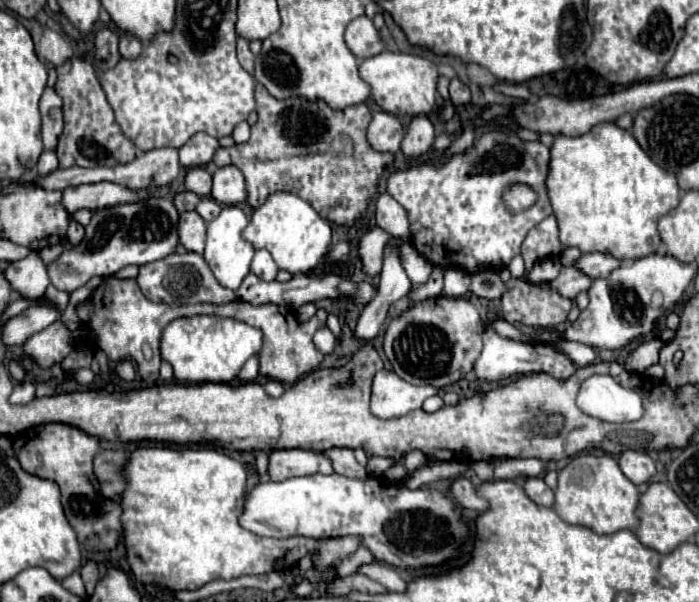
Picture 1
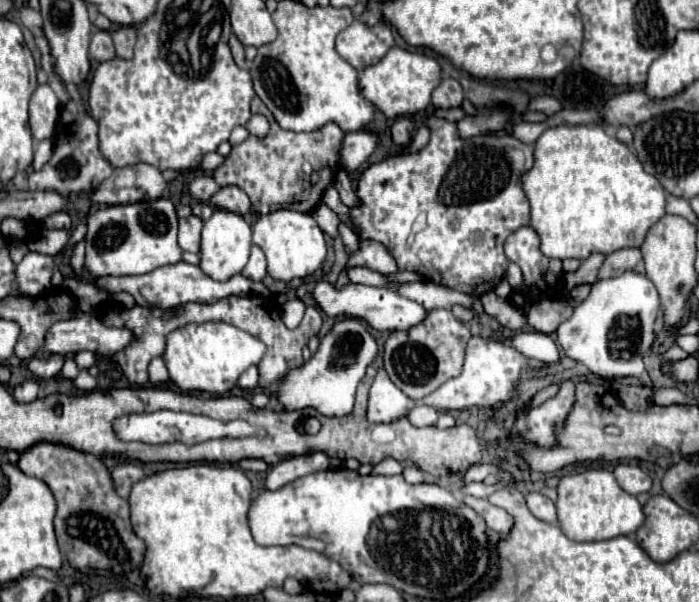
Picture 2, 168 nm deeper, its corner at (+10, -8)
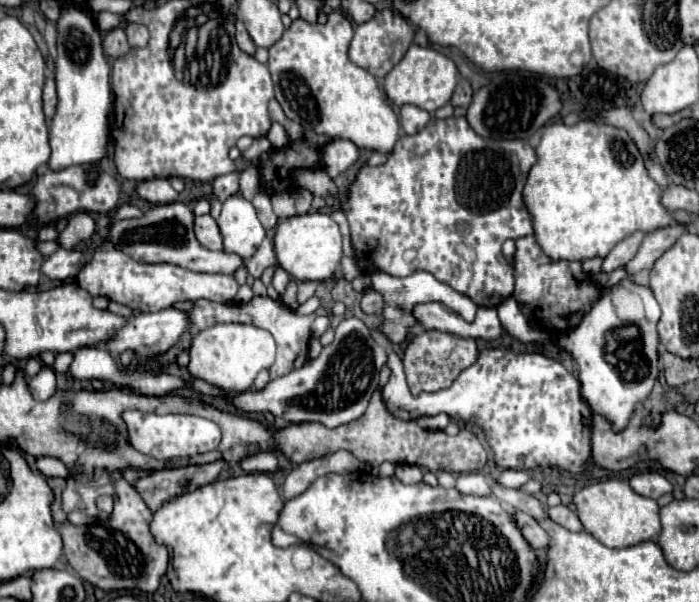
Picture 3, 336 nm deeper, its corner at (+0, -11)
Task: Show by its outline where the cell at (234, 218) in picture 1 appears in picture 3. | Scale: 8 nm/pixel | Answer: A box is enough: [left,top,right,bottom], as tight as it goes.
[217,195,265,261]

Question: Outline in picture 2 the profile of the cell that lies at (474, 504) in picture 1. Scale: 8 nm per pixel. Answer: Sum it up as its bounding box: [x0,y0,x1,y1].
[463,496,513,534]

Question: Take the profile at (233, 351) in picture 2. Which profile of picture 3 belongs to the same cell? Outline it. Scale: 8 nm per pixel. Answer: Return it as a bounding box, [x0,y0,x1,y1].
[187,325,275,391]

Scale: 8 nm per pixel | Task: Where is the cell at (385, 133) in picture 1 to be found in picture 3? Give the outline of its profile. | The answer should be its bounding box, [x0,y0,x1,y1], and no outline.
[323,139,359,177]

